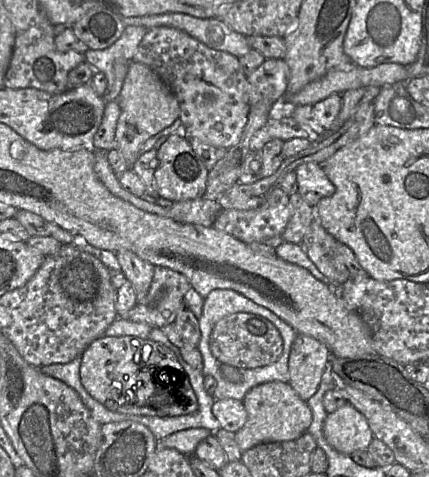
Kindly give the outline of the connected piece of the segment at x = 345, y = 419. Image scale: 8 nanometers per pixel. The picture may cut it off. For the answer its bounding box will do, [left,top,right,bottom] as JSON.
[323,402,374,456]

